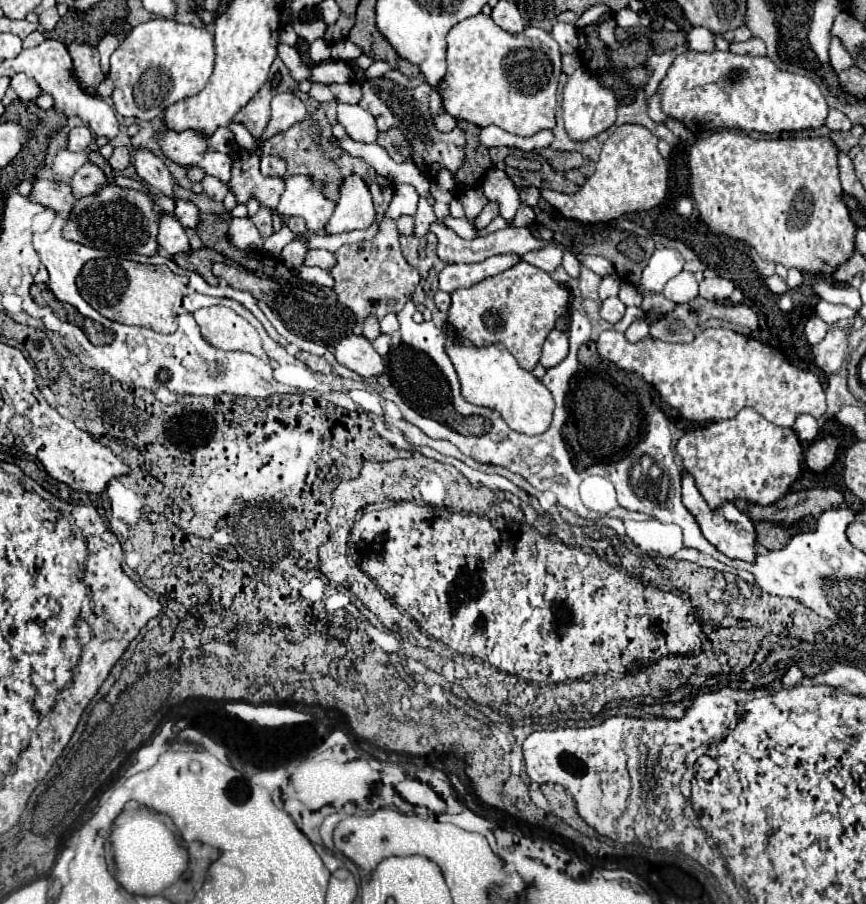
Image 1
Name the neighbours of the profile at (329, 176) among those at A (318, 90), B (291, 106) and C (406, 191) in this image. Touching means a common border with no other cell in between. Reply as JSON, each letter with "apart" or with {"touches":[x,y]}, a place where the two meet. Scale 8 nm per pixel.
{"A":{"touches":[313,98]},"B":{"touches":[293,125]},"C":{"touches":[391,199]}}

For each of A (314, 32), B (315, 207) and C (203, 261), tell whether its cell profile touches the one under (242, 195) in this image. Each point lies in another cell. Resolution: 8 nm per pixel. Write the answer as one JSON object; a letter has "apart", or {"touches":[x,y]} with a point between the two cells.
{"A":"apart","B":{"touches":[281,194]},"C":"apart"}

